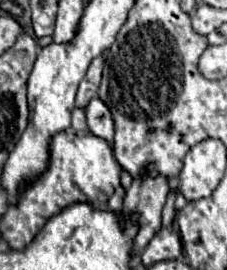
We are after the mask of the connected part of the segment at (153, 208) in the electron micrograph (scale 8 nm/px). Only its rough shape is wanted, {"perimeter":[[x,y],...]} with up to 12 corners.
{"perimeter":[[142,172],[126,192],[122,216],[140,214],[134,254],[162,228],[166,176]]}

